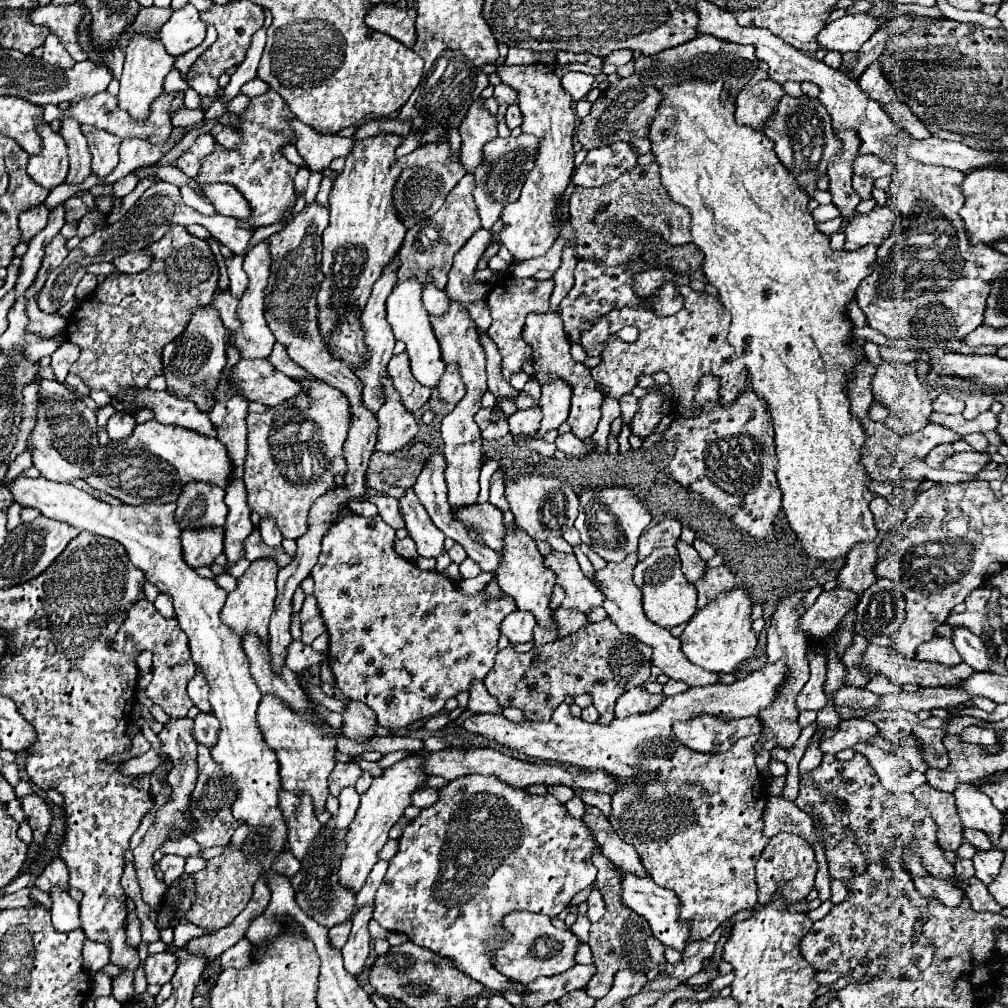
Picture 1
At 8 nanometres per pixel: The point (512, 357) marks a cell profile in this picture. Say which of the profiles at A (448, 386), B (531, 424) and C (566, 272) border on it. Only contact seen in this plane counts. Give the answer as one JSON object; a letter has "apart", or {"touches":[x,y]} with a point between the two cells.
{"A":"apart","B":"apart","C":{"touches":[551,293]}}

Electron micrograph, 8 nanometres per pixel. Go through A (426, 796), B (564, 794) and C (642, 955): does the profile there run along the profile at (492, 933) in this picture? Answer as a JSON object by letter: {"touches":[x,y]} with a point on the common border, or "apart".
{"A":{"touches":[435,802]},"B":{"touches":[555,797]},"C":{"touches":[594,865]}}

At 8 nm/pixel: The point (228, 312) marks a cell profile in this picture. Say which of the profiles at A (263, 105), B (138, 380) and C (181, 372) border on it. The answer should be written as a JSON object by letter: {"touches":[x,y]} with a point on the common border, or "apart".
{"A":"apart","B":{"touches":[214,295]},"C":{"touches":[220,317]}}

